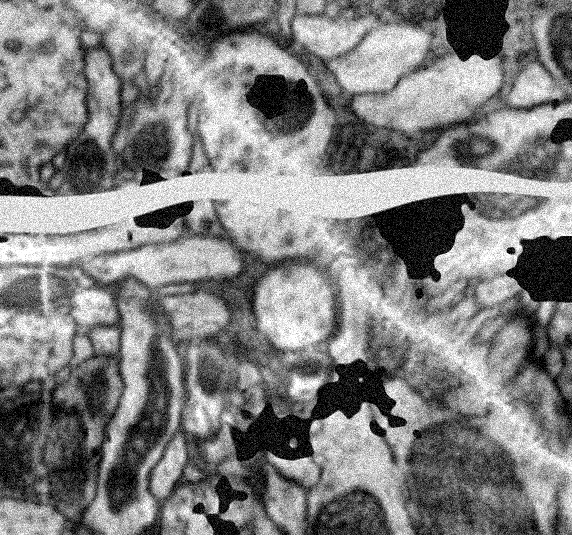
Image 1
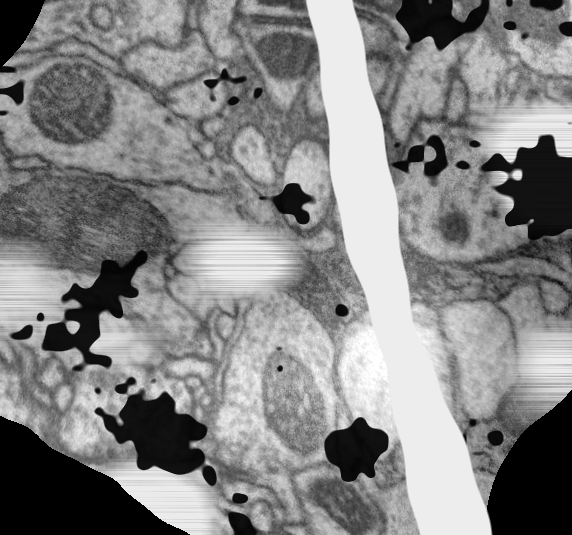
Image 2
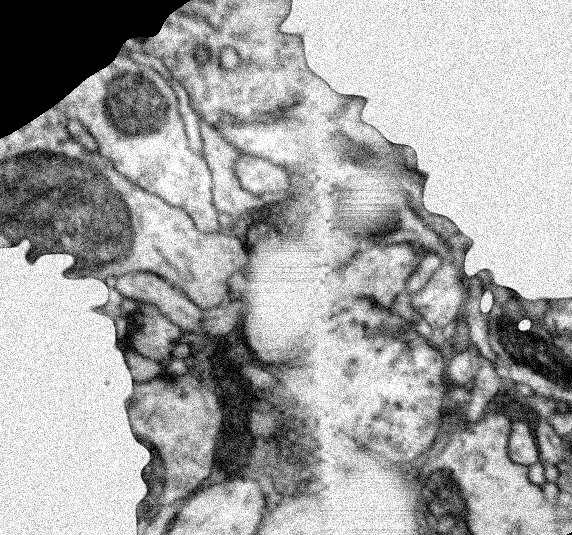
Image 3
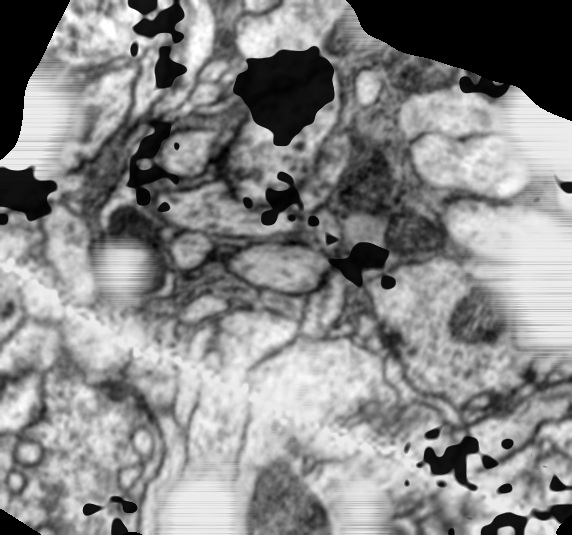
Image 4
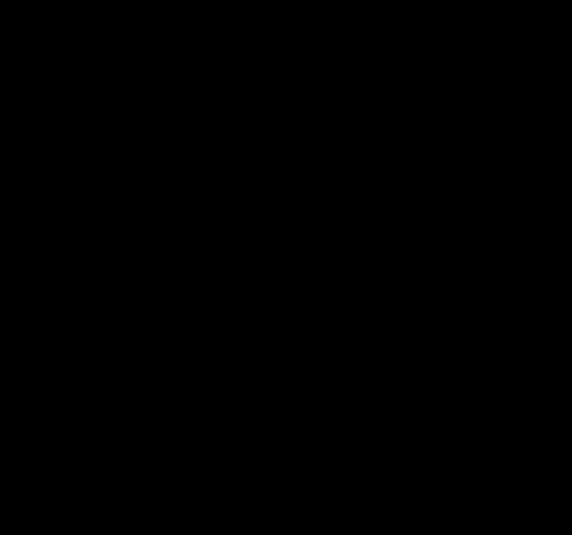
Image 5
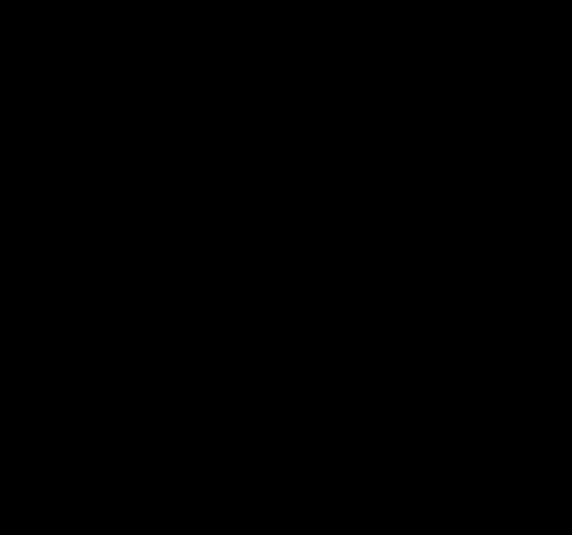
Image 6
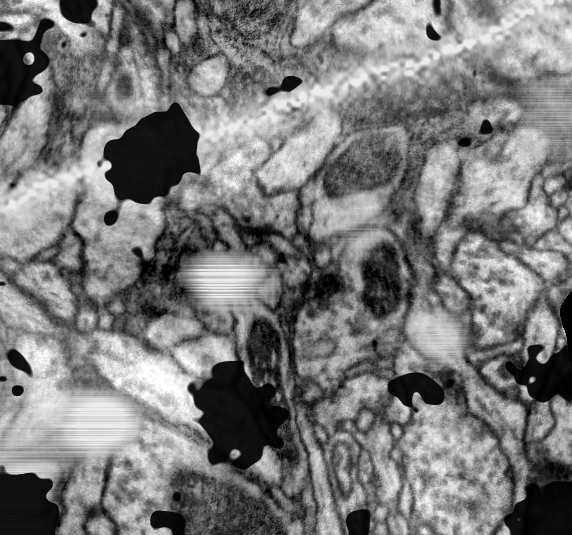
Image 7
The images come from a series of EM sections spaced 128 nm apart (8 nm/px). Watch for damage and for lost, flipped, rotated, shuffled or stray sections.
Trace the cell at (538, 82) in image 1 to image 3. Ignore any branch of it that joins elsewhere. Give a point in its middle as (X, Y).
(162, 522)

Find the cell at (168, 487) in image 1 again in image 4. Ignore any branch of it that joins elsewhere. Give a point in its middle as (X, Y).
(20, 404)

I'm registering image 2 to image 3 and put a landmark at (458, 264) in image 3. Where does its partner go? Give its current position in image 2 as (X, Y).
(478, 61)

